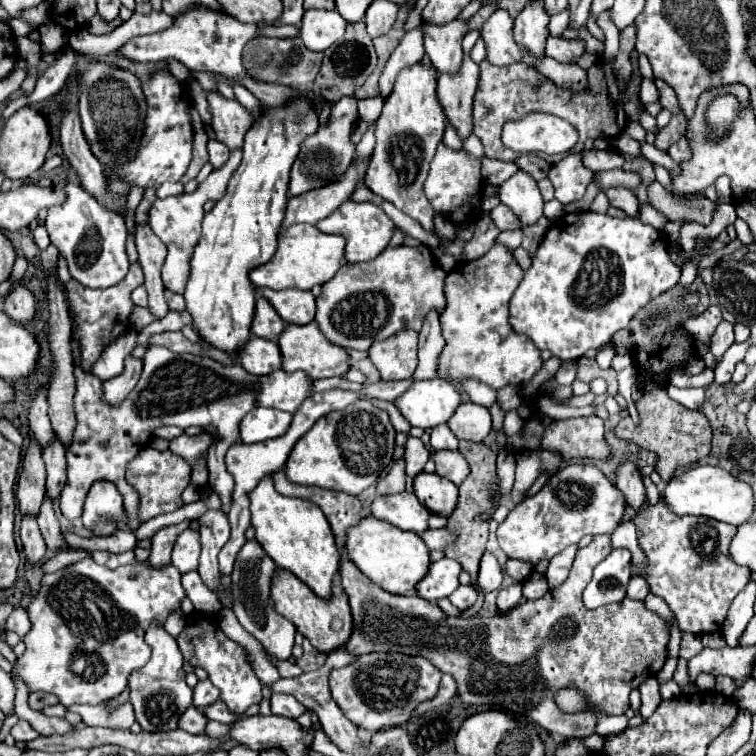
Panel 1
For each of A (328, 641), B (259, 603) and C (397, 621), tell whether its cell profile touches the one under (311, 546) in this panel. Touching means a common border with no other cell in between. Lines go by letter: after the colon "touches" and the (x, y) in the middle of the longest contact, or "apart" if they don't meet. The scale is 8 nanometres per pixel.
A: touches (307, 585)
B: touches (266, 552)
C: touches (321, 512)

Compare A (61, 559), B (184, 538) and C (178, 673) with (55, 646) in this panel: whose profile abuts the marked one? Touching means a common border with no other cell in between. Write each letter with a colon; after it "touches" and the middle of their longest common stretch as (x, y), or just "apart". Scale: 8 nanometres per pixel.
A: touches (68, 564)
B: touches (176, 568)
C: touches (150, 649)

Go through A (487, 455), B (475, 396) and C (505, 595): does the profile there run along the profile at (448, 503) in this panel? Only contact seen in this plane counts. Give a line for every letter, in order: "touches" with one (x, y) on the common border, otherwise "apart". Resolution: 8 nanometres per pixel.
A: touches (456, 502)
B: apart
C: apart

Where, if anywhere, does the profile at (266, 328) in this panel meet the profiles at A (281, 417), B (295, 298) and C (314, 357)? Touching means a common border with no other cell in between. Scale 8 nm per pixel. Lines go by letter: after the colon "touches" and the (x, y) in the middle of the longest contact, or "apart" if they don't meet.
A: apart
B: touches (273, 307)
C: touches (282, 332)

